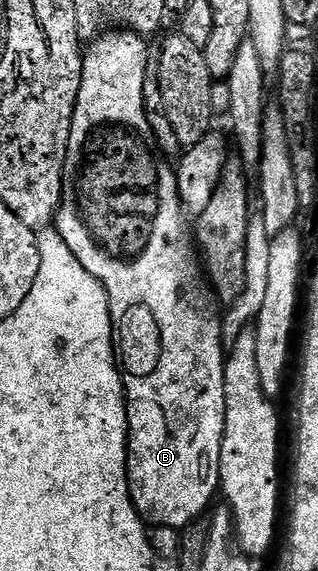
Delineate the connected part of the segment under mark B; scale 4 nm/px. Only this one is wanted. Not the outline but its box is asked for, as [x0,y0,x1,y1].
[54,30,226,530]

